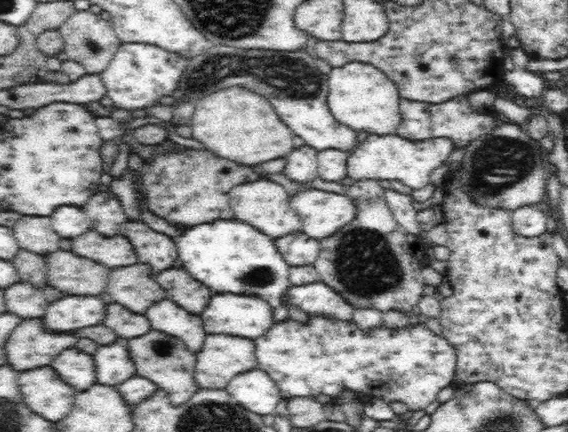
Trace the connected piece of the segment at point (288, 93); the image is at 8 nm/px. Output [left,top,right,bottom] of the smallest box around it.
[178,45,357,151]

